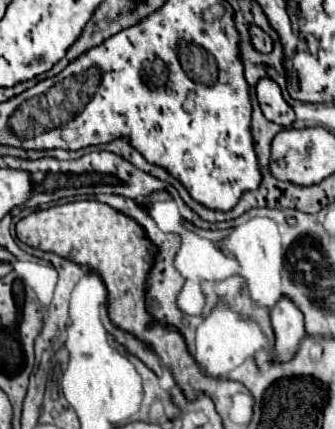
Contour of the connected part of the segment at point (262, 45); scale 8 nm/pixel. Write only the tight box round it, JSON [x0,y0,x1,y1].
[248,24,272,54]

